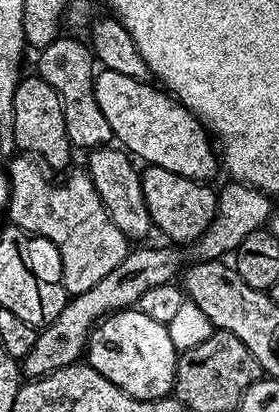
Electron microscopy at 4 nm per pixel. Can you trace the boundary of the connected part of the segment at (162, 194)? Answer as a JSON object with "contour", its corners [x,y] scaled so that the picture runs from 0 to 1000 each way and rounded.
{"contour":[[[520,405],[505,425],[509,471],[520,476],[520,500],[534,505],[534,524],[548,546],[588,573],[606,573],[606,585],[645,597],[685,595],[688,585],[720,573],[753,549],[774,517],[771,464],[746,459],[742,444],[652,432],[609,413]]]}

